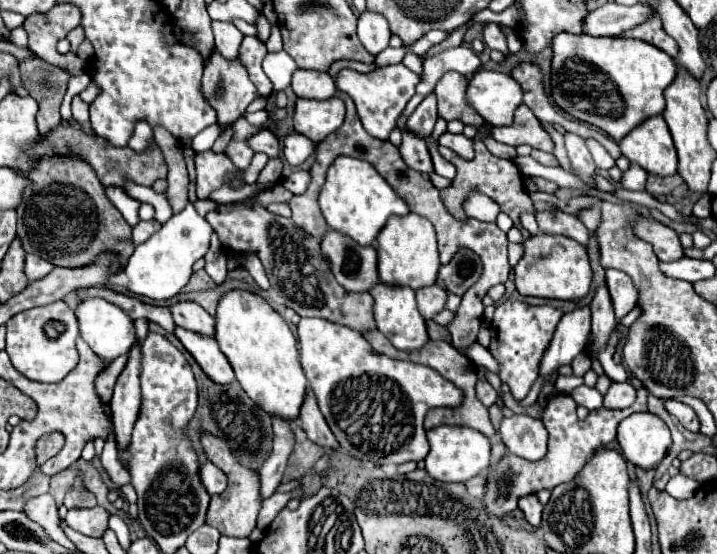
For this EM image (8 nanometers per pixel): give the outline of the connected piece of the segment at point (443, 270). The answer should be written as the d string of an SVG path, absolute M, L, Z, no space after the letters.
M458 249L448 265L440 267L438 277L446 283L446 289L456 295L464 295L482 275L482 261L470 249Z

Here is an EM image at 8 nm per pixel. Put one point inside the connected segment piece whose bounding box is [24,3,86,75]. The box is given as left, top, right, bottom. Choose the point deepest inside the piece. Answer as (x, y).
(45, 30)

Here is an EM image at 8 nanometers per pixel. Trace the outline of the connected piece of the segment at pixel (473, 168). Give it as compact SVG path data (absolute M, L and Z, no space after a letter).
M476 141L476 143L474 143L474 151L476 151L476 157L474 157L472 161L468 161L468 159L462 159L462 157L460 157L458 153L454 153L452 149L440 147L440 155L442 155L446 161L450 161L450 163L456 167L456 171L458 171L456 177L454 177L452 187L448 187L448 189L442 191L444 205L454 213L454 217L466 219L466 215L464 215L464 211L462 211L462 201L464 201L464 197L466 197L472 189L478 189L478 191L482 191L484 195L488 195L490 199L494 199L494 201L500 205L500 209L502 209L506 215L512 217L514 227L520 229L520 233L524 235L524 239L528 239L530 233L522 227L520 215L522 215L522 213L536 213L536 209L534 209L534 205L532 205L530 197L528 197L528 191L526 191L526 187L524 187L524 177L522 177L518 165L516 165L514 161L510 161L510 159L494 157L494 155L486 149L486 145L484 145L482 141Z

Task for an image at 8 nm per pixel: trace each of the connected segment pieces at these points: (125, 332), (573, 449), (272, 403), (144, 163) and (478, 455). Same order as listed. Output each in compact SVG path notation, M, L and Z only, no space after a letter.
M104 299L82 301L76 309L76 317L82 339L106 363L124 355L128 345L136 339L134 321L126 317L122 309Z
M640 389L638 397L636 397L634 405L630 405L630 409L610 411L610 409L602 407L602 409L590 411L590 415L584 421L580 421L576 417L574 399L570 395L556 395L544 411L546 413L544 427L548 429L548 453L546 453L546 457L532 463L532 461L524 461L522 457L514 457L512 453L508 453L500 461L500 465L496 465L488 473L488 491L484 497L486 509L490 509L498 517L504 517L508 511L516 509L516 503L522 495L538 493L540 489L554 489L560 483L572 481L580 473L580 469L588 463L592 453L596 453L598 449L606 447L610 441L616 439L616 427L622 419L626 419L632 413L646 411L646 397L648 397L648 391Z
M232 289L218 301L214 337L248 397L262 405L266 413L294 421L300 413L308 381L298 359L296 339L280 313L256 293Z
M62 121L58 129L54 129L54 133L50 133L48 137L40 137L40 145L38 145L38 155L42 157L46 151L50 149L58 149L60 153L66 153L66 147L72 147L74 153L78 153L80 157L84 157L96 171L100 181L106 181L106 185L122 185L124 187L124 179L132 179L138 185L146 185L150 187L156 179L166 177L166 163L164 157L160 153L160 149L154 145L152 151L148 153L134 153L130 147L126 149L114 149L112 145L106 145L106 141L102 141L102 137L90 137L86 135L78 123L66 123Z
M440 425L428 433L430 453L426 455L426 471L438 481L468 481L480 475L490 463L490 439L470 427L458 425Z

